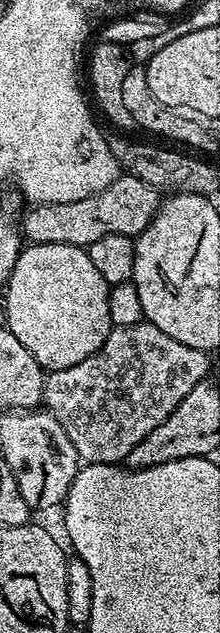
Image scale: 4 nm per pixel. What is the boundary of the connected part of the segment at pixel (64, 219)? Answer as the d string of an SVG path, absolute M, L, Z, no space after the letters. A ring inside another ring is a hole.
M123 173L112 180L108 188L92 196L84 196L84 200L72 200L72 204L37 203L23 213L20 229L25 241L30 244L72 244L89 248L104 236L128 236L135 239L156 216L160 205L158 194L159 191L144 184L144 180Z

